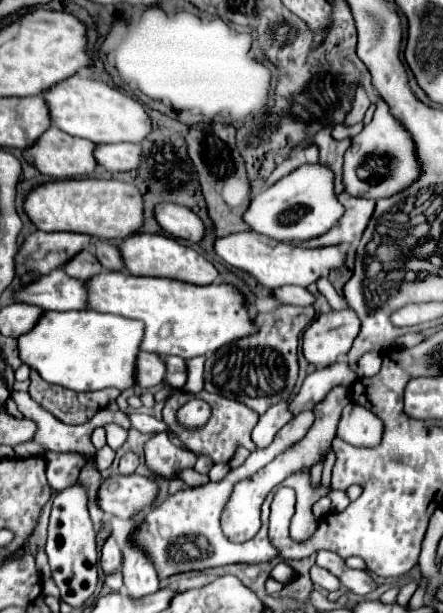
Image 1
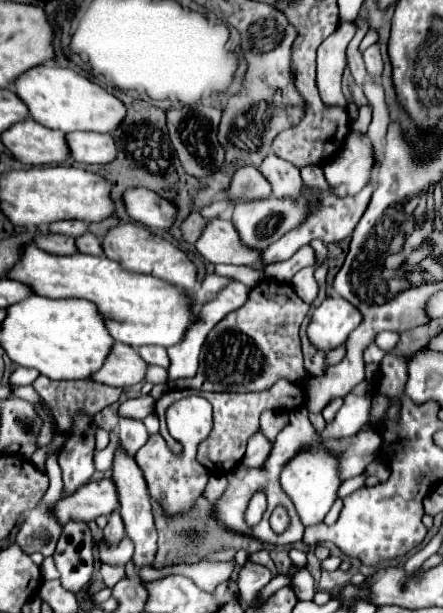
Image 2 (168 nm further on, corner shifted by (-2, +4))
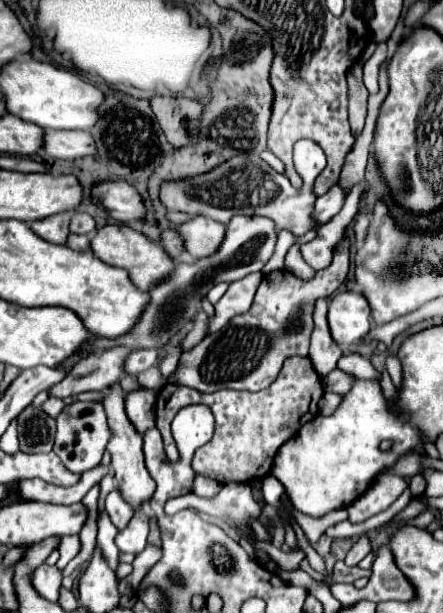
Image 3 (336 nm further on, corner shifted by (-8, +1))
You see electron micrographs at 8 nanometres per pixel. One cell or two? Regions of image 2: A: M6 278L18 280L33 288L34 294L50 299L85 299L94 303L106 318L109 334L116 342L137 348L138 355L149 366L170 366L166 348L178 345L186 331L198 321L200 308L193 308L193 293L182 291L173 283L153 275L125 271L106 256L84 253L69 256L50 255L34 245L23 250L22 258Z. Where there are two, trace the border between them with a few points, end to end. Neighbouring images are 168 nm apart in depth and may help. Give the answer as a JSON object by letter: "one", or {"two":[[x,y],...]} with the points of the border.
{"A":{"two":[[165,348],[160,345],[145,344],[137,349]]}}

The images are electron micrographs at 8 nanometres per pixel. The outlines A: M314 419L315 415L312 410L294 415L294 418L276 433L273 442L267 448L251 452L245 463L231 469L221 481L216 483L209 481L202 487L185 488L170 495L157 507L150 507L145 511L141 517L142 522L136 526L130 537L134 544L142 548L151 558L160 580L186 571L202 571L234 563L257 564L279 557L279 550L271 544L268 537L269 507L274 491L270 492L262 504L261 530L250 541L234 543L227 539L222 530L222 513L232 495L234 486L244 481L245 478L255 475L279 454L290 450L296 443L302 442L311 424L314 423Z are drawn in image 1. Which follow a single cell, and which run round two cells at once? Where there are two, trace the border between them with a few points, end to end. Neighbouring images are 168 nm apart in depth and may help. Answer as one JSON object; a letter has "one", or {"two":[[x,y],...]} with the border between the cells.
{"A":"one"}

